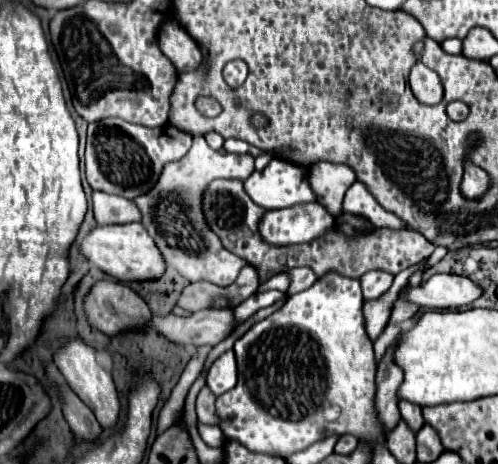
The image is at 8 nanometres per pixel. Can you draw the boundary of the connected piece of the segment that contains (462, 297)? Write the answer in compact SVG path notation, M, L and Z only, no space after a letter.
M434 274L418 286L400 290L400 298L414 302L420 308L450 310L474 302L482 290L466 276L460 274Z

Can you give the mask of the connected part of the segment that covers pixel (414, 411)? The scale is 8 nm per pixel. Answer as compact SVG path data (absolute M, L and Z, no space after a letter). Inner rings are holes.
M400 400L398 408L400 408L402 420L404 420L406 424L410 424L410 430L418 432L418 430L424 426L424 418L422 418L422 412L420 412L422 408L420 408L420 406L410 404L410 402L406 402L406 400Z

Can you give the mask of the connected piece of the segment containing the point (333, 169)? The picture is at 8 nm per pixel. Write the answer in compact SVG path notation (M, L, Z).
M316 162L310 168L310 186L318 196L318 202L326 206L332 216L342 214L342 198L354 184L356 174L346 164Z

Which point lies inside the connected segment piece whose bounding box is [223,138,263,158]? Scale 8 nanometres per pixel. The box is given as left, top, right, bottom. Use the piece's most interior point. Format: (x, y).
(232, 145)

